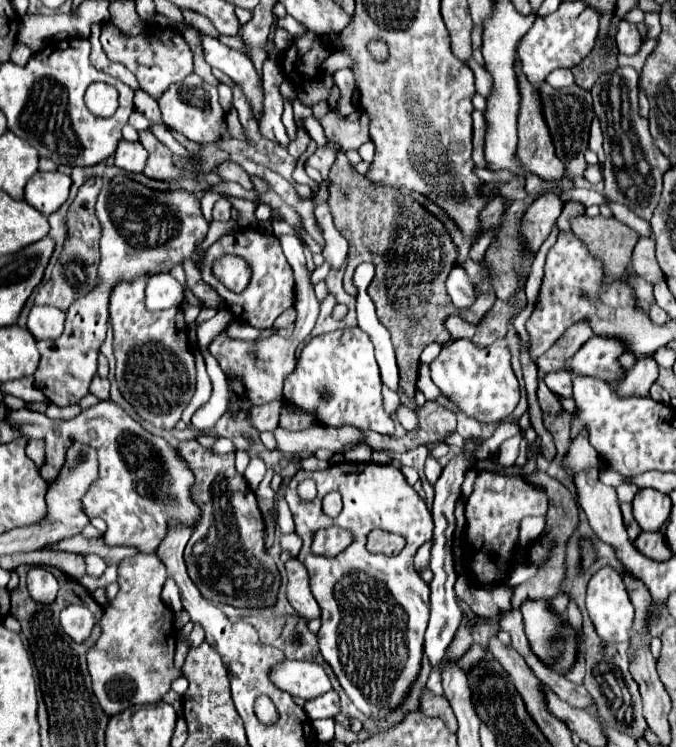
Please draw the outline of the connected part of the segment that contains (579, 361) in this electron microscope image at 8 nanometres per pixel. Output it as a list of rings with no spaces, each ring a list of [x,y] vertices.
[[[591,337],[571,359],[575,375],[591,375],[609,383],[619,383],[625,369],[619,365],[619,357],[627,353],[627,343],[613,337]]]

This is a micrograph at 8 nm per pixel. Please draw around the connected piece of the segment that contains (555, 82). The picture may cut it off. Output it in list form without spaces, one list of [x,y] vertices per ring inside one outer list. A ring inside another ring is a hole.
[[[557,69],[557,71],[551,71],[545,81],[555,89],[569,87],[569,85],[573,85],[573,73],[569,69]]]

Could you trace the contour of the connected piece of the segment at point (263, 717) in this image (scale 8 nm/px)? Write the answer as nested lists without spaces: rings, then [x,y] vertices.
[[[259,697],[255,703],[255,715],[263,725],[275,725],[279,721],[279,711],[269,697]]]

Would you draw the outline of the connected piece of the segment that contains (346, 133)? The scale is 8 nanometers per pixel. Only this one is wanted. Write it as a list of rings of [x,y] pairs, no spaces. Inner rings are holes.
[[[319,101],[313,105],[313,117],[323,125],[327,147],[331,147],[335,153],[341,149],[359,149],[365,141],[369,141],[369,121],[363,111],[349,117],[337,117],[335,113],[329,113],[327,101]]]

